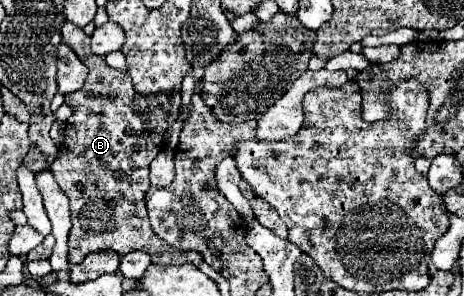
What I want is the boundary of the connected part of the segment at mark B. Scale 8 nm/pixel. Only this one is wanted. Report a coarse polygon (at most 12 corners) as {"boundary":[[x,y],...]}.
{"boundary":[[71,22],[89,68],[51,172],[71,264],[143,250],[203,262],[151,230],[145,192],[181,94],[135,94]]}

